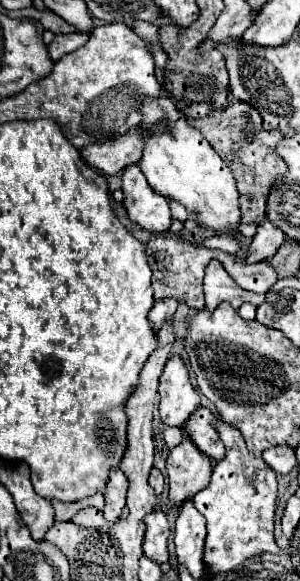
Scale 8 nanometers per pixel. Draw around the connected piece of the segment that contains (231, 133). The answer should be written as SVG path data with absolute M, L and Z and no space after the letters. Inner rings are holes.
M232 101L226 111L212 111L202 119L190 119L190 125L196 127L206 141L214 147L214 151L222 157L226 165L230 165L232 175L238 185L240 193L240 207L242 207L242 219L240 225L256 225L264 219L266 209L266 197L270 191L270 185L280 179L284 173L284 161L278 161L280 157L274 153L276 143L282 139L282 133L276 131L264 131L260 113L242 101Z

